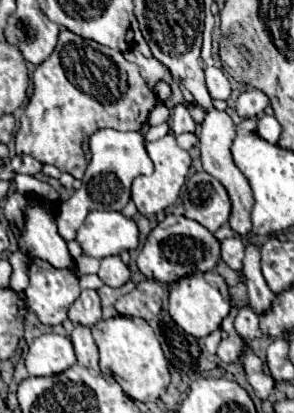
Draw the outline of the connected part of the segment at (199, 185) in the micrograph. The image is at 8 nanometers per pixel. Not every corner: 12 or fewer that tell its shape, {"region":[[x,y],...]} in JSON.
{"region":[[208,173],[186,181],[186,217],[216,233],[230,217],[230,197]]}

